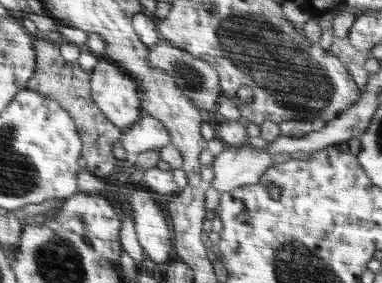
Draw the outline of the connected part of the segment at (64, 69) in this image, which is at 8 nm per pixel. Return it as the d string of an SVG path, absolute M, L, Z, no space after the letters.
M39 35L33 40L36 51L36 66L33 77L27 84L28 90L39 92L56 100L73 117L77 132L82 141L82 159L85 168L98 177L114 172L119 161L113 155L113 147L120 145L119 127L111 123L103 111L95 104L90 94L90 74L84 72L77 61L67 62L60 54L60 44L51 42Z

